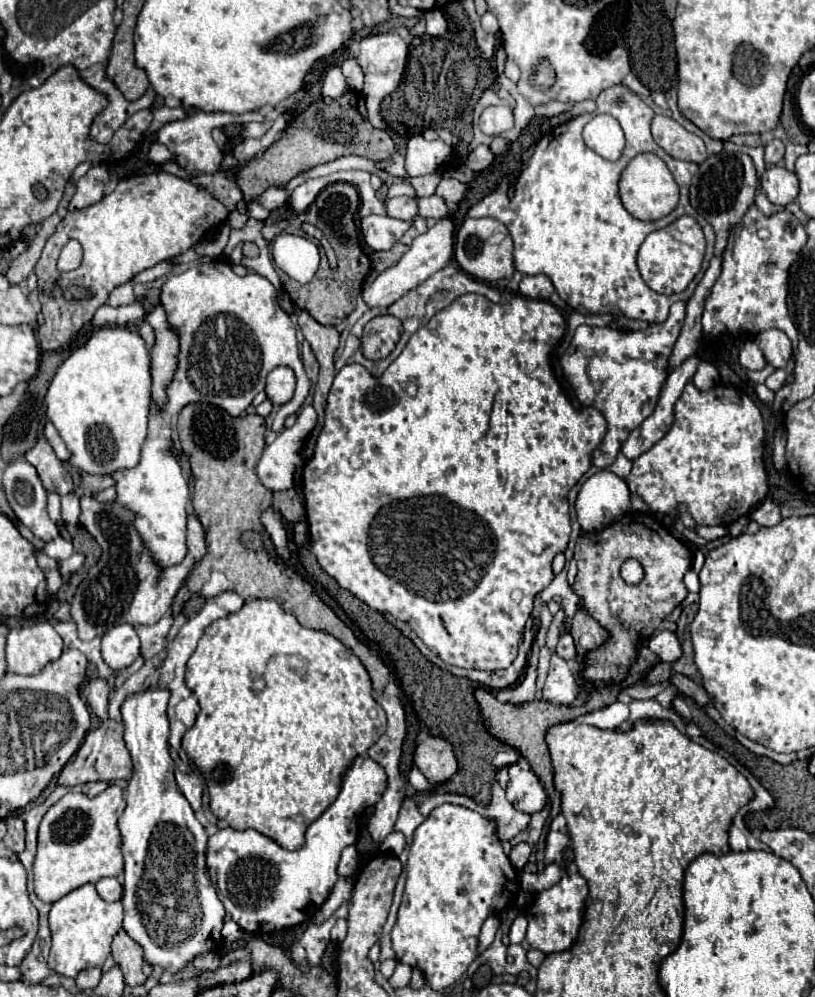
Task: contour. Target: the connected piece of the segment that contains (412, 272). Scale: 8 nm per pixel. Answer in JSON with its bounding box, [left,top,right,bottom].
[362,214,454,308]

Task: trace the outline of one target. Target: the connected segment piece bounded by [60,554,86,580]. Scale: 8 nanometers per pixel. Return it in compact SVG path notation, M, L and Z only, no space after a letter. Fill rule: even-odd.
M72 554L68 560L62 560L62 562L60 562L60 572L62 572L64 580L66 580L72 572L76 572L78 568L82 568L84 558L86 558L84 554Z

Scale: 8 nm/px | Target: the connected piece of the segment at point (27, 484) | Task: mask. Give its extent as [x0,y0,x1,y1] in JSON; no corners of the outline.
[2,458,58,542]

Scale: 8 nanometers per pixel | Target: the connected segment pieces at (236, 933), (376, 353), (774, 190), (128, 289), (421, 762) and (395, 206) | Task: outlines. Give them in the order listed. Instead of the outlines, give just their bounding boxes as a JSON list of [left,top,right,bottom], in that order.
[[222,920,242,944],[362,314,402,360],[762,166,798,206],[108,282,136,308],[414,736,458,784],[386,196,418,220]]

